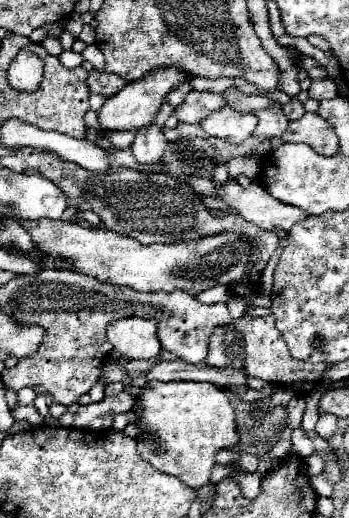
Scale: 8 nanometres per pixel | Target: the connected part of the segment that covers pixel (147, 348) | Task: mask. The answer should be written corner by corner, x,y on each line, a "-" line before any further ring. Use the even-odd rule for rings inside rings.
131,316
115,320
107,326
107,340
127,360
149,360
159,356
161,342
157,338
157,322

